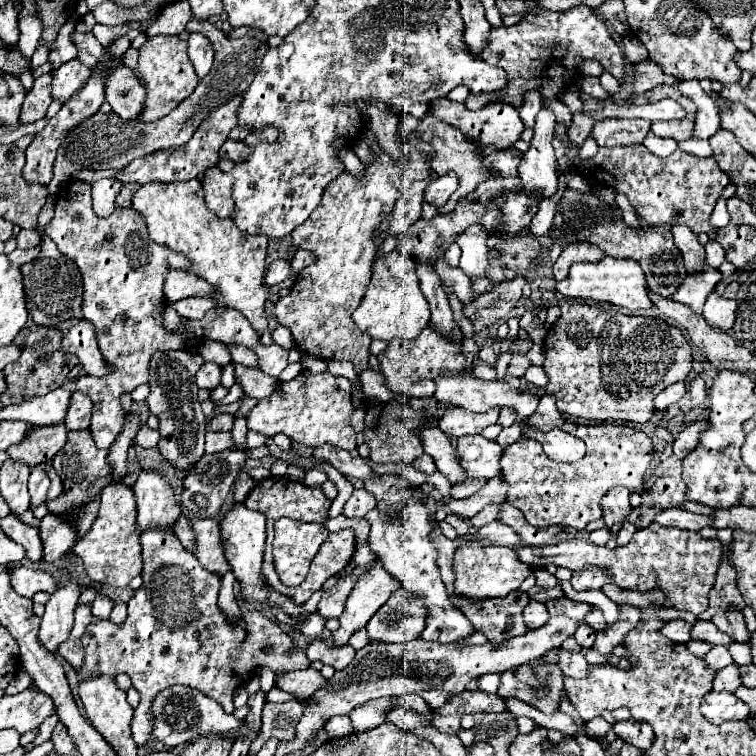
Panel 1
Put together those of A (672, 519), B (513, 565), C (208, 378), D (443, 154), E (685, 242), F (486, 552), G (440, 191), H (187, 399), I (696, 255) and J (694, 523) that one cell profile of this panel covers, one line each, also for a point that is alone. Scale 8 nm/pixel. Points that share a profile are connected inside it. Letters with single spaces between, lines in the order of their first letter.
A J
B F
C
D
E I
G
H

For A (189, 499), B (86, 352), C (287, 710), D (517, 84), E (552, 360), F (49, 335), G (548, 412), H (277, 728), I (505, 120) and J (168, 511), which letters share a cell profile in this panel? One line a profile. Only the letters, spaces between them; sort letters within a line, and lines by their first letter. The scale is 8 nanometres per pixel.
A
B
C H
D
E
F
G
I
J

